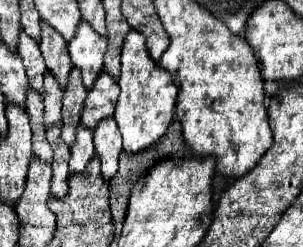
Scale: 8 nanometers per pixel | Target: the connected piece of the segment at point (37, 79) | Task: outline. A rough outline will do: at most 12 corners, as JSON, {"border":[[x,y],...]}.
{"border":[[20,33],[18,55],[30,87],[44,93],[46,65],[38,43]]}

